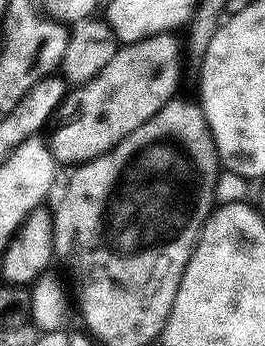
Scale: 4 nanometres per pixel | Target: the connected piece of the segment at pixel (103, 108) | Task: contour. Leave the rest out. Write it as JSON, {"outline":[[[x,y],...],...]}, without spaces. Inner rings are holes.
{"outline":[[[163,33],[119,46],[112,61],[96,77],[75,86],[67,94],[56,112],[58,128],[48,135],[50,151],[59,164],[81,165],[111,151],[132,129],[140,129],[144,121],[179,94],[182,47],[178,37]]]}

